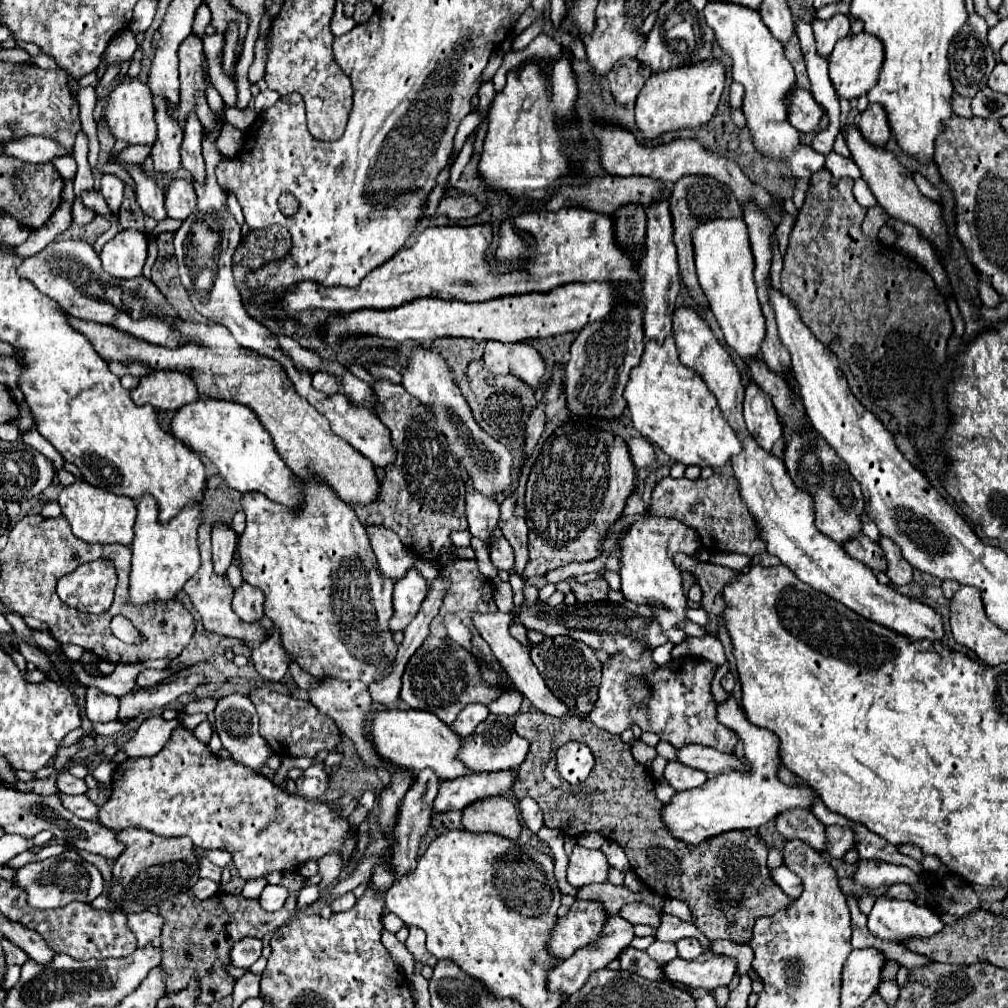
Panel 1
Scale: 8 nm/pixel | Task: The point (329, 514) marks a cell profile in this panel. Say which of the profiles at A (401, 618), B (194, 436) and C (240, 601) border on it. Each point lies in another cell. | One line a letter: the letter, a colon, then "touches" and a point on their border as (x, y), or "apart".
A: touches (392, 608)
B: touches (277, 501)
C: touches (261, 592)

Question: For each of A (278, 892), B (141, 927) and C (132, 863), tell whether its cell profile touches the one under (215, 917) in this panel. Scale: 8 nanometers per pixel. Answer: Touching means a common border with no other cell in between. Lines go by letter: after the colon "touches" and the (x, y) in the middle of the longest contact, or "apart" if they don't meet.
A: touches (267, 909)
B: touches (163, 923)
C: touches (171, 897)

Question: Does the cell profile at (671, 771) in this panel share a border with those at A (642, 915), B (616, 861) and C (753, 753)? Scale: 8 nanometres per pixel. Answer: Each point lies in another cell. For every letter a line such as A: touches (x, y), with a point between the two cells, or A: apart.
A: apart
B: apart
C: touches (693, 787)

